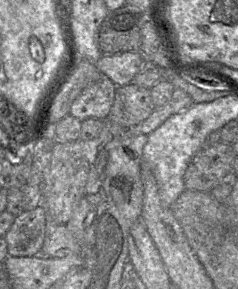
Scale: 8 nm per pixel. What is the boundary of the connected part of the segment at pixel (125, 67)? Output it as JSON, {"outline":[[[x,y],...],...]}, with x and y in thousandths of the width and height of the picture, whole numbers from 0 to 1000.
{"outline":[[[546,176],[429,190],[403,215],[403,232],[496,301],[555,287],[605,215],[609,201],[588,176]]]}

